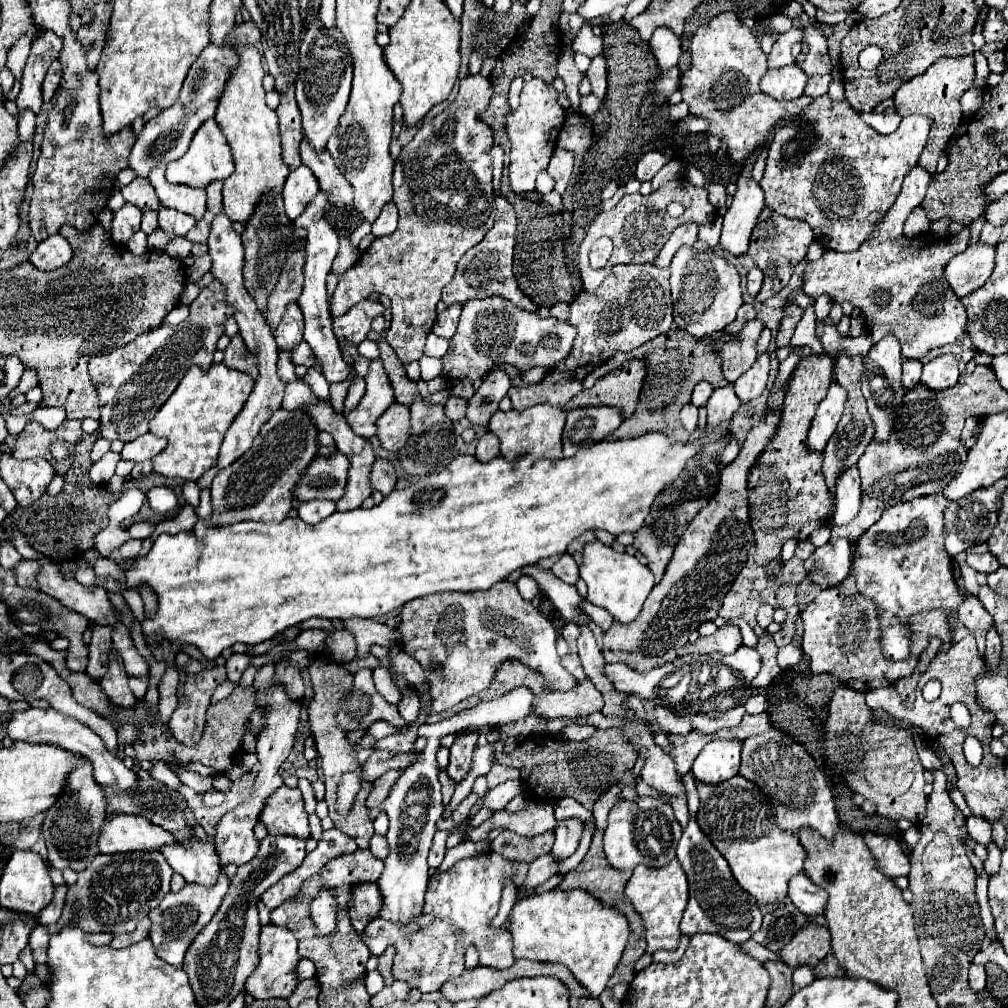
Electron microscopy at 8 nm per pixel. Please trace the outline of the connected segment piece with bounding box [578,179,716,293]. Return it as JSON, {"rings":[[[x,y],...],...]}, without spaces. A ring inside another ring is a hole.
{"rings":[[[686,179],[670,181],[662,187],[658,187],[656,191],[652,191],[650,195],[640,195],[640,193],[624,195],[622,201],[614,209],[600,213],[592,221],[592,225],[580,245],[578,267],[580,267],[584,291],[594,293],[596,287],[601,285],[610,274],[614,265],[631,263],[650,265],[650,263],[654,263],[654,259],[658,257],[658,251],[662,249],[662,245],[666,243],[670,233],[678,225],[682,225],[682,223],[704,225],[704,223],[710,223],[714,217],[716,217],[716,209],[708,201],[706,189],[694,187]],[[590,247],[592,247],[592,251],[590,251]],[[588,251],[590,251],[590,263],[588,263]]]}

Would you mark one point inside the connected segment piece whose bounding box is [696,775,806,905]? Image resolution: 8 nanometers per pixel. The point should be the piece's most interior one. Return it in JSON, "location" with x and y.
{"location":[739,819]}

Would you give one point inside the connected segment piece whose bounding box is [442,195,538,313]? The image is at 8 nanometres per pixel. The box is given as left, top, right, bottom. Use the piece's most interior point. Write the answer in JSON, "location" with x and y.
{"location":[486,269]}

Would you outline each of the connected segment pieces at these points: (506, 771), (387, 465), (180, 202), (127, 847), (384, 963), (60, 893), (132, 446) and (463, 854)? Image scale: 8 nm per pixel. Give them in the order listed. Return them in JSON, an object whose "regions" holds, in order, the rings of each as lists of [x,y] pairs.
{"regions":[[[[494,763],[490,773],[486,775],[488,779],[488,789],[494,789],[496,785],[508,781],[508,779],[520,779],[520,771],[514,769],[514,767],[506,767],[506,765],[500,765],[500,763]]],[[[376,459],[372,475],[370,475],[372,487],[386,497],[386,495],[390,495],[394,491],[396,481],[398,481],[398,477],[396,477],[394,465],[390,461],[386,461],[386,459]]],[[[156,167],[148,175],[152,187],[156,189],[156,195],[164,207],[178,209],[182,213],[192,215],[194,219],[202,219],[206,211],[206,191],[184,187],[184,185],[172,185],[164,177],[164,167]]],[[[116,815],[106,819],[98,837],[102,853],[132,853],[132,851],[160,851],[162,845],[176,843],[166,829],[148,823],[140,815]]],[[[388,947],[380,957],[378,957],[378,973],[384,977],[384,983],[386,985],[392,985],[394,983],[394,977],[392,977],[392,961],[394,961],[394,947]]],[[[56,887],[54,891],[54,899],[48,907],[44,907],[38,915],[38,925],[50,925],[56,923],[62,915],[62,907],[64,907],[64,899],[66,899],[66,887]]],[[[146,433],[142,437],[138,437],[136,441],[130,441],[124,445],[122,449],[122,459],[140,463],[146,459],[152,459],[154,455],[162,453],[166,449],[166,439],[164,437],[156,437],[152,433]]],[[[470,840],[463,841],[460,845],[446,851],[447,853],[445,854],[444,860],[440,867],[438,867],[436,874],[447,871],[455,863],[464,858],[476,857],[482,853],[486,853],[487,850],[486,844],[472,843]]]]}

